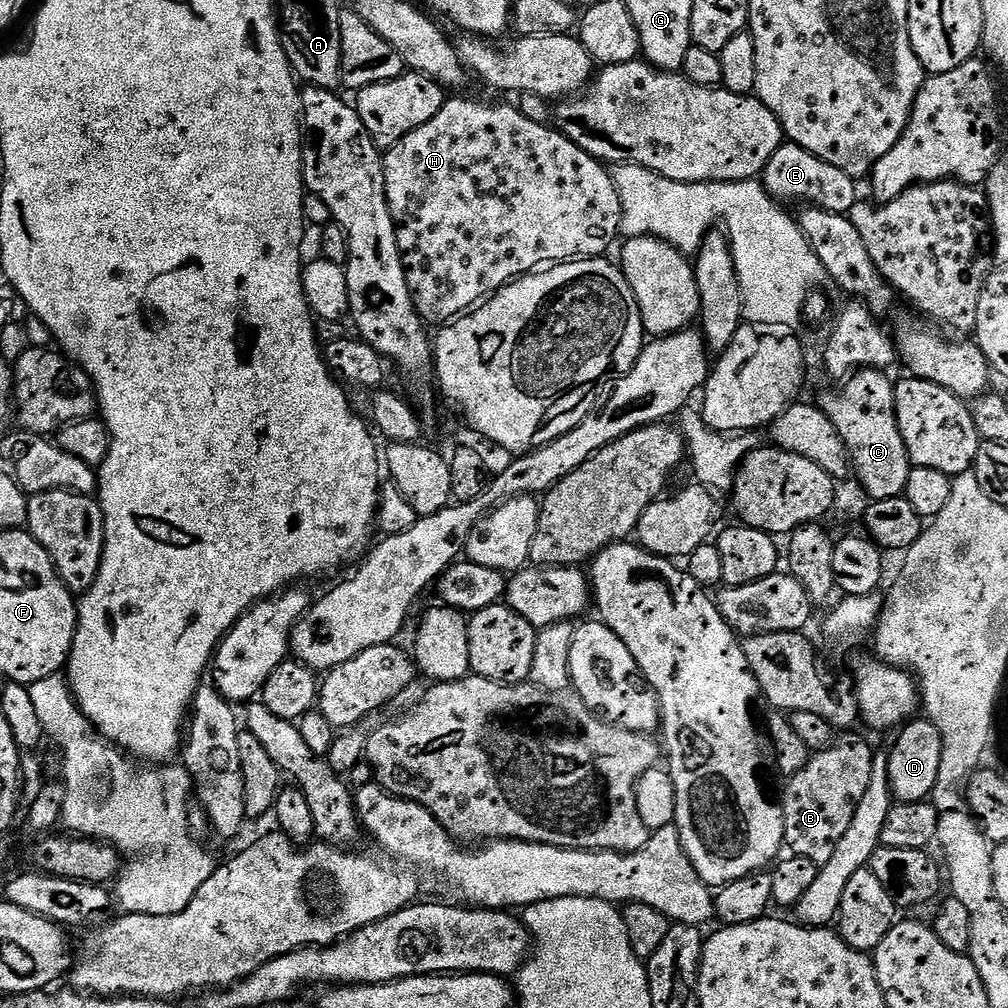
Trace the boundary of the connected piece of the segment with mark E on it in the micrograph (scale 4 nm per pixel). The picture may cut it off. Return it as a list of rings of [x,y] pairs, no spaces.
[[[785,142],[772,155],[770,162],[762,173],[764,189],[777,201],[804,200],[805,205],[821,208],[827,212],[851,213],[852,207],[858,202],[856,196],[857,181],[850,179],[838,166],[830,166],[830,162],[822,162],[810,150],[802,150],[802,146]]]

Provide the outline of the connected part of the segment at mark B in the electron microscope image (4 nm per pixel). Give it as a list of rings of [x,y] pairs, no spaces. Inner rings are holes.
[[[844,734],[837,739],[829,748],[823,748],[821,752],[812,752],[809,755],[806,766],[798,774],[787,777],[784,788],[784,800],[780,804],[782,810],[782,826],[784,827],[784,848],[791,855],[810,858],[810,862],[816,865],[830,862],[830,858],[836,856],[838,842],[842,842],[850,821],[866,795],[866,786],[870,786],[870,770],[874,770],[874,749],[864,744],[860,736],[856,734]]]

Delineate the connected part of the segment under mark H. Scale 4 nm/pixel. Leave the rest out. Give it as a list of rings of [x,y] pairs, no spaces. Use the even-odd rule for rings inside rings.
[[[445,99],[442,110],[438,110],[438,114],[434,114],[434,118],[426,122],[426,126],[418,126],[418,130],[410,130],[410,134],[406,134],[402,142],[398,142],[383,153],[382,159],[386,202],[390,206],[390,218],[394,222],[394,230],[398,238],[398,250],[406,274],[406,286],[410,290],[420,319],[428,326],[433,326],[432,324],[443,326],[457,319],[512,281],[519,280],[521,276],[531,274],[545,266],[581,258],[603,257],[607,253],[604,251],[612,243],[613,245],[617,243],[616,236],[621,235],[622,202],[618,198],[618,190],[612,181],[611,171],[601,161],[586,154],[586,150],[570,142],[570,138],[566,138],[555,127],[547,128],[546,125],[531,120],[526,113],[519,112],[508,104],[483,104],[480,100]]]

